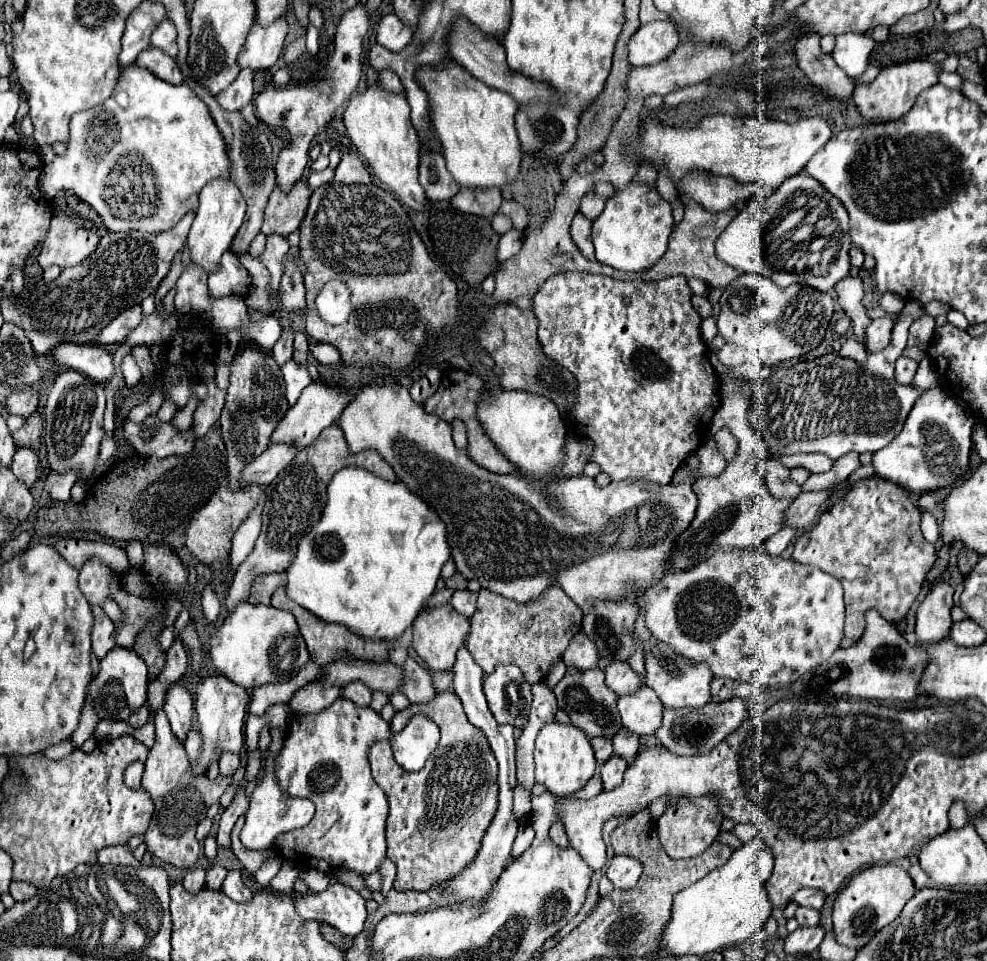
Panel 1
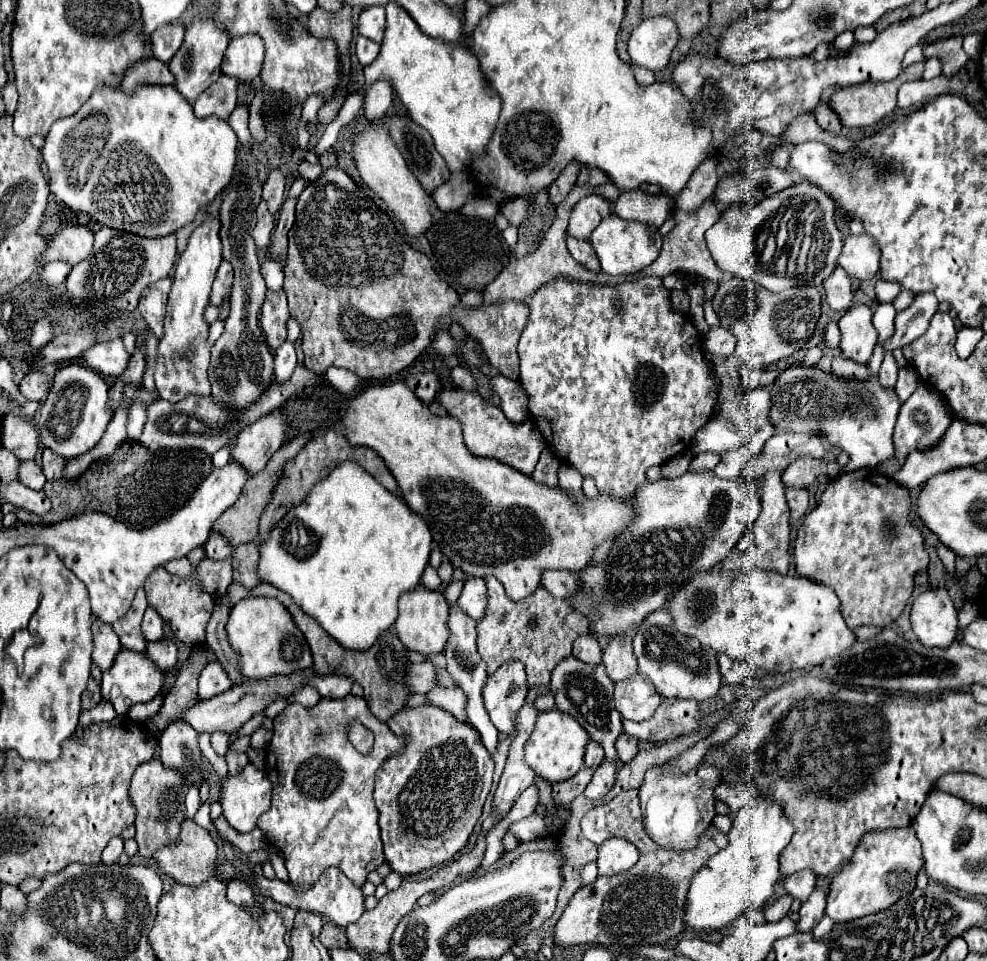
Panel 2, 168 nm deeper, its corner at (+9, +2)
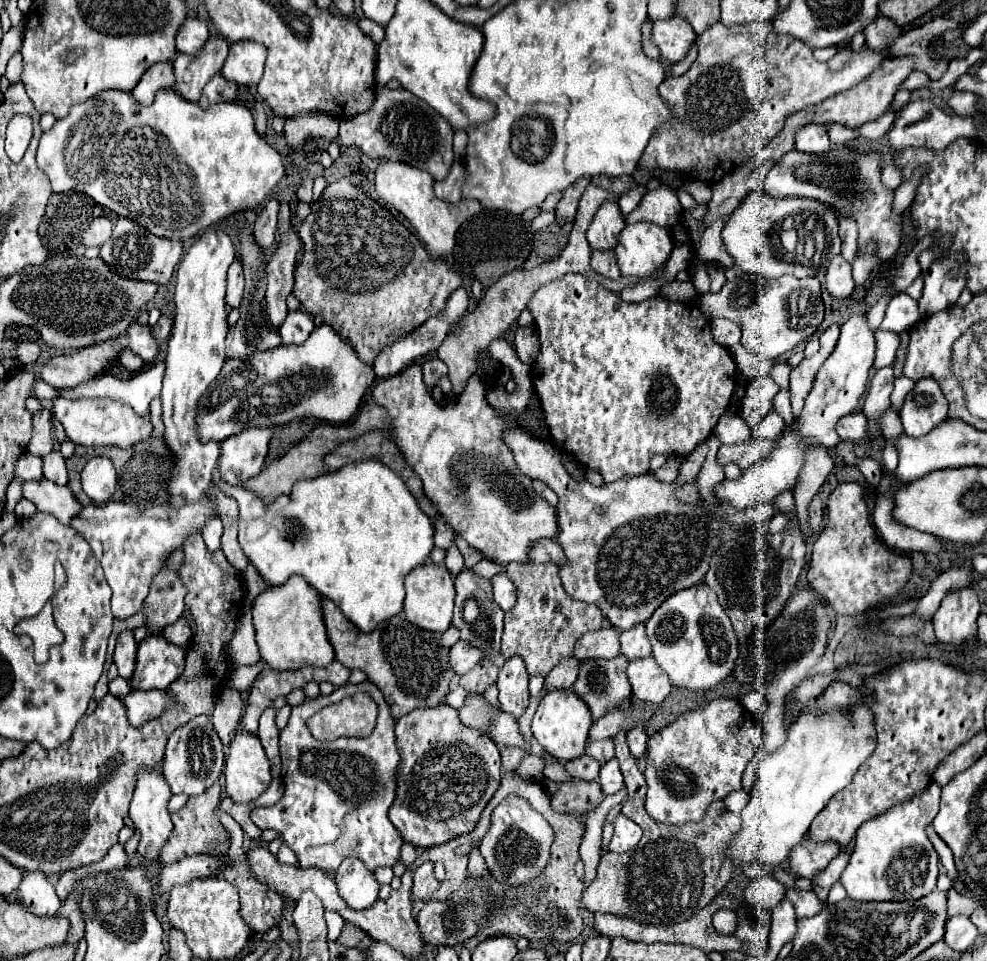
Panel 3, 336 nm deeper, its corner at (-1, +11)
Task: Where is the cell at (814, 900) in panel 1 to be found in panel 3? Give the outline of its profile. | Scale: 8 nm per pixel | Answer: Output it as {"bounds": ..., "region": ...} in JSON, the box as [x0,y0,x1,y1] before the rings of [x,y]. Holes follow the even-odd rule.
{"bounds":[789,841,839,879],"region":[[[803,841],[803,845],[797,845],[797,849],[793,849],[793,857],[789,859],[789,869],[797,877],[813,879],[837,855],[839,855],[839,849],[833,843],[825,843],[817,847],[813,841]]]}

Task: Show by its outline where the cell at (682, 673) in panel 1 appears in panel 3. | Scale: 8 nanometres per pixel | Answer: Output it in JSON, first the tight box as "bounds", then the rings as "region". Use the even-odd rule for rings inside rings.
{"bounds":[645,583,737,691],"region":[[[703,583],[669,597],[657,607],[657,613],[645,623],[653,647],[653,659],[669,675],[675,687],[705,691],[723,683],[737,659],[737,639],[729,617],[715,599],[715,593]]]}

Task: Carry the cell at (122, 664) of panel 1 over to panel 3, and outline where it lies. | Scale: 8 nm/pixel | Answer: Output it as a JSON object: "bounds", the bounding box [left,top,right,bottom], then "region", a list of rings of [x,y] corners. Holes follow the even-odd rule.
{"bounds":[129,635,185,691],"region":[[[161,635],[145,637],[137,647],[137,665],[129,679],[133,691],[151,691],[151,689],[167,689],[181,673],[185,671],[185,651],[165,641]]]}

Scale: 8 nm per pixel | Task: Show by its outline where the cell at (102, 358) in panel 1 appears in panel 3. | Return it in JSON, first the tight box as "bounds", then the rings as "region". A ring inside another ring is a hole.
{"bounds":[125,323,159,363],"region":[[[131,323],[125,337],[127,337],[127,349],[131,349],[135,355],[139,355],[145,363],[155,359],[155,355],[159,351],[159,345],[151,339],[149,325],[143,327],[139,323]]]}

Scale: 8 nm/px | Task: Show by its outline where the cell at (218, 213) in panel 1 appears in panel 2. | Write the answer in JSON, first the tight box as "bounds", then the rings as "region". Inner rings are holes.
{"bounds":[155,216,221,404],"region":[[[207,216],[189,236],[187,248],[181,252],[177,266],[175,266],[175,276],[173,276],[173,286],[169,290],[169,302],[167,302],[167,320],[165,320],[165,334],[159,340],[157,346],[157,362],[155,362],[155,388],[159,392],[159,398],[175,404],[183,400],[189,394],[199,394],[205,396],[211,392],[209,386],[209,356],[211,356],[211,346],[207,342],[209,338],[209,324],[205,320],[205,308],[209,306],[209,294],[211,294],[211,284],[215,280],[217,268],[221,264],[221,238],[219,238],[219,218]]]}

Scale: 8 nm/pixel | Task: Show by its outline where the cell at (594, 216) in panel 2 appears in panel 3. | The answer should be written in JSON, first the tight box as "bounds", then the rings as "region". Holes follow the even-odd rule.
{"bounds":[587,201,625,249],"region":[[[603,201],[593,215],[593,221],[587,229],[587,241],[593,249],[613,249],[613,241],[617,241],[617,233],[625,217],[619,211],[619,205],[613,201]]]}

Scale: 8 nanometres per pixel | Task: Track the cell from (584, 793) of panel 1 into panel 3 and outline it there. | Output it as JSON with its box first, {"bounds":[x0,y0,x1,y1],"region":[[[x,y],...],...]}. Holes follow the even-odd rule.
{"bounds":[565,755,601,781],"region":[[[585,755],[585,757],[579,757],[577,761],[567,761],[567,763],[565,763],[565,769],[567,769],[567,773],[569,773],[573,779],[597,781],[601,763],[595,761],[593,757],[587,757],[587,755]]]}

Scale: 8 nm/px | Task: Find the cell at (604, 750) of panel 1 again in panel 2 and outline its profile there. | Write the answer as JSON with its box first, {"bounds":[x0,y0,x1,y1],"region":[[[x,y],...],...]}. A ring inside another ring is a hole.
{"bounds":[585,742,603,768],"region":[[[589,742],[585,748],[585,766],[587,768],[597,768],[603,762],[603,748],[597,742]]]}

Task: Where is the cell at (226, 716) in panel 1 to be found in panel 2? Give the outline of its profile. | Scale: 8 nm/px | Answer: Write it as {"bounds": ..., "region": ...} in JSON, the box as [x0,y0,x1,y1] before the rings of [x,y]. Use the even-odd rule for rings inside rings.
{"bounds":[199,658,231,700],"region":[[[217,658],[211,660],[199,676],[199,698],[209,700],[229,688],[231,688],[231,680],[229,680],[223,664]]]}

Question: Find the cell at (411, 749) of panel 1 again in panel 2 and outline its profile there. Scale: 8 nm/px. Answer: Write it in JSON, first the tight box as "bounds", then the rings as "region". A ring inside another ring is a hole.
{"bounds":[257,694,405,888],"region":[[[353,694],[341,700],[323,698],[311,710],[297,704],[289,704],[279,716],[275,716],[273,740],[267,746],[267,758],[265,758],[267,764],[265,772],[273,784],[273,798],[269,812],[263,814],[263,818],[259,818],[257,828],[265,834],[267,842],[285,856],[289,880],[293,886],[299,888],[313,886],[319,880],[321,872],[329,866],[341,868],[355,882],[355,886],[363,886],[367,874],[377,870],[385,862],[383,844],[377,826],[377,808],[375,802],[371,802],[371,780],[375,776],[375,770],[381,766],[381,762],[404,751],[405,748],[405,739],[395,736],[385,722],[377,720],[371,714],[367,702]],[[347,720],[359,720],[361,724],[372,730],[375,739],[373,750],[369,754],[359,754],[351,746],[345,730]]]}

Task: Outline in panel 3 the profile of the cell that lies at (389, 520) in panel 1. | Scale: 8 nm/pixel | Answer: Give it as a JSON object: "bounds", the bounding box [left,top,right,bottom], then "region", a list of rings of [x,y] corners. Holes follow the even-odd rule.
{"bounds":[213,459,435,633],"region":[[[219,459],[213,470],[213,481],[227,497],[233,497],[239,503],[239,543],[269,585],[281,585],[291,575],[305,577],[319,595],[331,599],[363,633],[371,633],[379,623],[395,617],[403,609],[405,575],[427,561],[435,547],[435,527],[417,507],[417,501],[405,489],[397,473],[387,465],[381,465],[379,461],[361,461],[333,473],[323,473],[317,479],[299,481],[291,495],[277,497],[275,503],[267,507],[255,493],[221,481],[218,472]]]}

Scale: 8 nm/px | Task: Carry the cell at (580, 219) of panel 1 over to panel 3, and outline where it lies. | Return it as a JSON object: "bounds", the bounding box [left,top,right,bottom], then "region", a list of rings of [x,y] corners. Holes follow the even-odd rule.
{"bounds":[591,249,619,279],"region":[[[593,249],[591,251],[591,267],[611,279],[619,279],[619,267],[617,267],[617,259],[613,251],[603,251],[603,249]]]}

